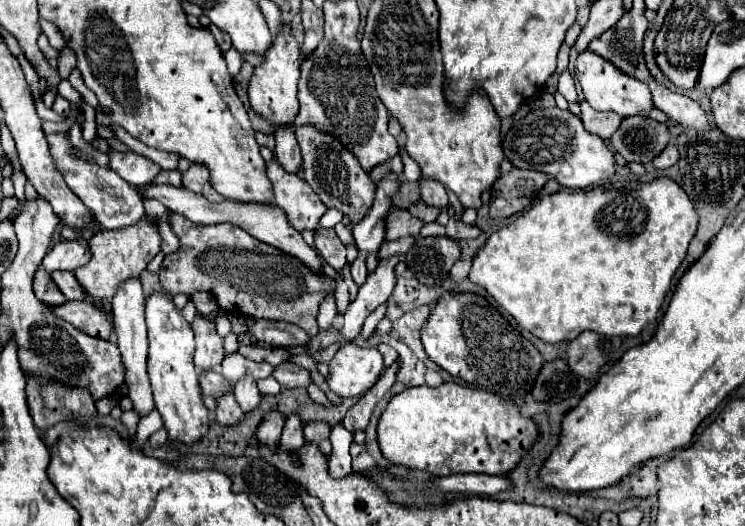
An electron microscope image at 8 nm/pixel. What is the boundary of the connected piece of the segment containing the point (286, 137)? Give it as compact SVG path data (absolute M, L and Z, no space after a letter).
M293 128L289 130L275 130L275 156L287 172L299 172L301 166L301 150L295 140Z

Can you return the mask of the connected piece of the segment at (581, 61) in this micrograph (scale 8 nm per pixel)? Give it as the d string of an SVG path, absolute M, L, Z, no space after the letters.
M585 50L577 56L575 60L575 78L581 84L581 90L585 94L585 100L601 112L615 112L621 118L627 116L647 116L655 106L651 100L651 92L645 86L645 82L639 82L627 74L623 74L621 70L617 70L611 62L603 60L601 56Z

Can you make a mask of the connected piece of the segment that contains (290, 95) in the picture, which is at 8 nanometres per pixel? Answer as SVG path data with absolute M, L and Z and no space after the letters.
M283 26L275 36L269 50L263 54L265 62L255 66L255 72L249 80L249 102L257 114L269 120L273 126L293 126L295 114L299 110L297 104L297 80L301 66L301 48L291 34L289 26Z

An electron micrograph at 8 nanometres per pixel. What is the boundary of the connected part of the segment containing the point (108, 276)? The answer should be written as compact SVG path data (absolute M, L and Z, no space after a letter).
M145 214L137 226L127 226L125 230L99 230L89 240L93 258L83 268L75 270L79 284L95 298L109 300L113 298L117 286L133 276L139 276L147 264L161 252L161 234L157 234L157 218Z

